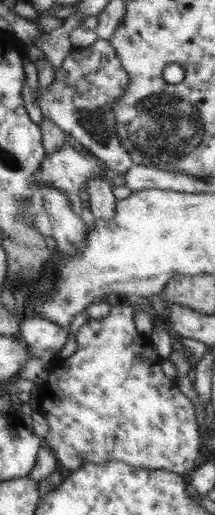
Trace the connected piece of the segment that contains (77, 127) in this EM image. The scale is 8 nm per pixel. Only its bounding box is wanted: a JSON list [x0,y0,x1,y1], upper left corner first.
[37,38,133,175]

